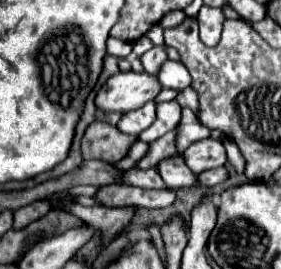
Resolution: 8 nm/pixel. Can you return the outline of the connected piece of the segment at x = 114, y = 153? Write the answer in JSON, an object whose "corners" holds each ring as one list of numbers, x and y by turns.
{"corners":[[94,121,82,139,82,155,84,159,102,159,106,163,118,163,130,151,130,147,138,141,134,135,122,135,114,125]]}

